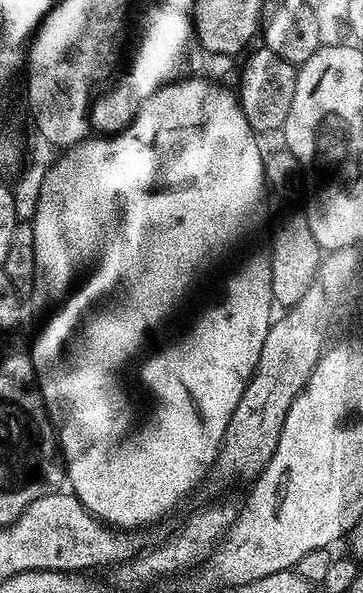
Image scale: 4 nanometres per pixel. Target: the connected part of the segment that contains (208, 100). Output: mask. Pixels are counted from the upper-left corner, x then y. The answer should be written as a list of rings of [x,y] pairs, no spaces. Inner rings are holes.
[[[184,76],[171,85],[163,85],[153,95],[149,95],[147,102],[139,107],[135,112],[135,118],[127,125],[126,129],[119,130],[114,135],[91,135],[85,141],[78,141],[76,145],[70,146],[55,162],[47,167],[47,174],[41,184],[40,199],[37,200],[37,209],[34,217],[34,224],[37,226],[37,248],[39,251],[39,271],[37,274],[37,285],[40,290],[44,289],[51,297],[63,297],[67,293],[67,288],[76,281],[79,286],[56,307],[51,313],[51,318],[39,329],[39,334],[35,337],[35,342],[30,342],[31,362],[35,368],[35,380],[39,383],[39,390],[43,396],[43,402],[47,405],[47,413],[51,417],[51,424],[55,426],[56,434],[59,438],[59,447],[63,464],[65,466],[65,477],[71,486],[70,492],[87,508],[93,516],[100,521],[117,530],[139,531],[142,525],[151,525],[154,521],[162,519],[166,513],[171,513],[199,484],[203,481],[203,476],[207,472],[211,473],[215,461],[218,459],[219,449],[222,447],[223,436],[225,435],[227,424],[230,417],[237,409],[237,403],[241,400],[241,395],[245,391],[247,384],[254,375],[258,363],[258,356],[261,355],[262,343],[265,341],[266,333],[269,331],[273,320],[273,302],[271,300],[271,258],[266,252],[259,250],[259,228],[263,225],[263,196],[268,196],[267,181],[263,178],[263,162],[265,160],[264,150],[259,150],[257,134],[254,129],[249,127],[249,123],[243,114],[243,108],[239,106],[239,98],[234,92],[222,89],[219,85],[214,85],[211,81],[206,81],[203,77]]]

